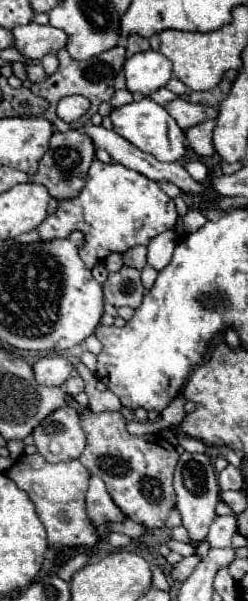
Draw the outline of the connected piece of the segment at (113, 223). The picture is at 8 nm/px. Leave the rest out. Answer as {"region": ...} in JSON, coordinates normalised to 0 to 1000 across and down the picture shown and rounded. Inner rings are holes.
{"region":[[[379,265],[323,324],[282,334],[242,334],[234,351],[169,368],[153,388],[177,401],[266,398],[290,384],[339,388],[339,408],[315,418],[323,431],[371,448],[460,418],[500,421],[524,411],[597,408],[613,394],[694,381],[710,364],[718,354],[702,334],[629,301],[484,271],[411,271]]]}

